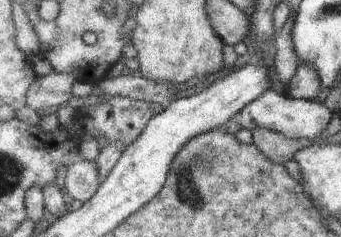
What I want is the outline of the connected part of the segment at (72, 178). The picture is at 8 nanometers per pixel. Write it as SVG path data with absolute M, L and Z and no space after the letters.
M85 159L75 161L69 166L63 191L68 199L87 202L96 194L98 186L101 184L100 176L93 161Z

